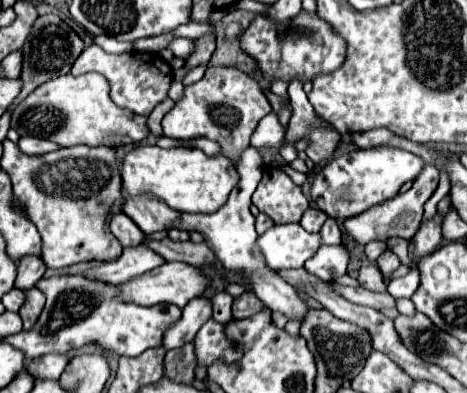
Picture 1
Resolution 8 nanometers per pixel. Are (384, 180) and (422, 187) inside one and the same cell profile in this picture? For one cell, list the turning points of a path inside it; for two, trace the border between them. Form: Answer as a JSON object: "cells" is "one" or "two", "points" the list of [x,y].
{"cells":"two","points":[[413,182],[416,180],[416,177],[418,177],[418,175],[420,175],[420,173],[424,170],[424,167],[426,167],[427,164]]}

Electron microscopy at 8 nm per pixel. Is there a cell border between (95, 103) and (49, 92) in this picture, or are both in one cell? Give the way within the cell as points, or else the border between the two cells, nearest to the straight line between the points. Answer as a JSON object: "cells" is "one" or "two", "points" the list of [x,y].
{"cells":"one","points":[[72,100]]}

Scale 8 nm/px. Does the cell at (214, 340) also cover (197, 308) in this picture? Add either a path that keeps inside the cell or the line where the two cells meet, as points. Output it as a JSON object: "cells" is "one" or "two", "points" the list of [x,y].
{"cells":"two","points":[[193,342],[193,340],[196,338],[196,335],[198,334],[198,331],[211,318],[213,318]]}

